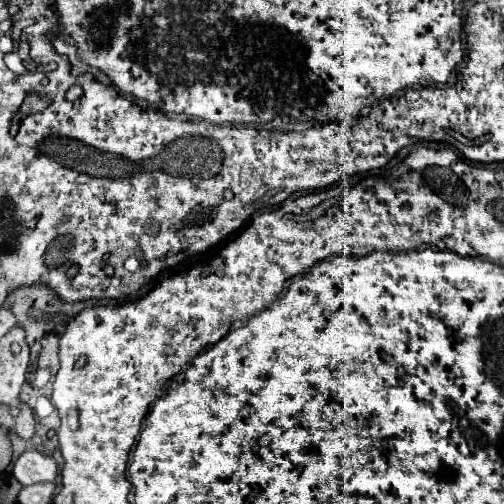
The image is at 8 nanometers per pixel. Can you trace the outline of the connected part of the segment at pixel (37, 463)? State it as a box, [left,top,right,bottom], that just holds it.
[12,451,58,485]

